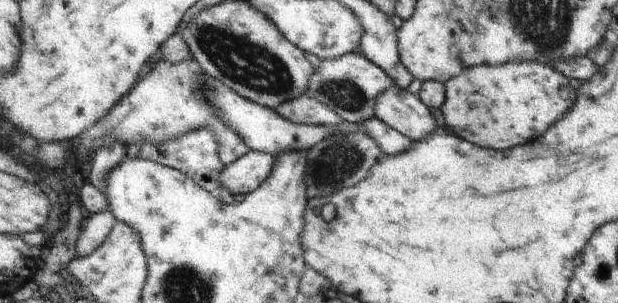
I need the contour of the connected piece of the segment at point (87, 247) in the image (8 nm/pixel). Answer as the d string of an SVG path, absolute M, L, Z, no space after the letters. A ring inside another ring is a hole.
M109 209L105 213L87 215L87 221L81 227L81 235L79 235L79 241L77 241L77 255L89 257L91 253L95 253L107 241L115 223L117 223L117 217Z

